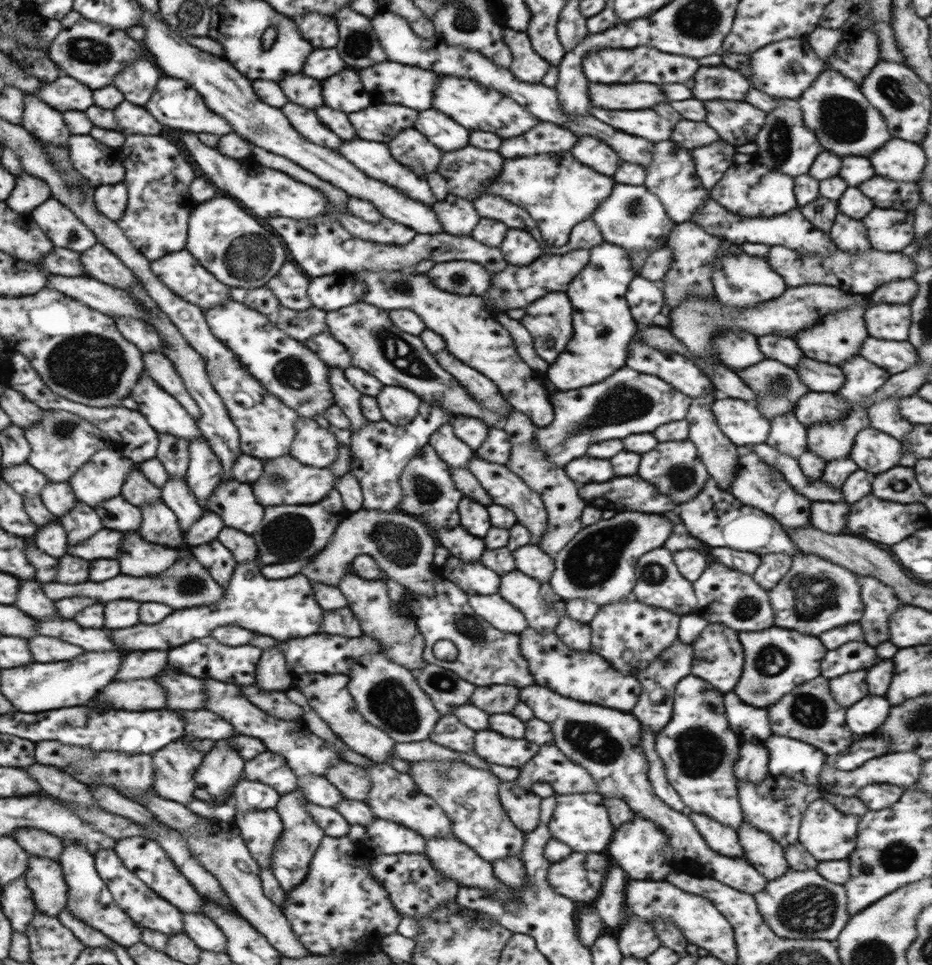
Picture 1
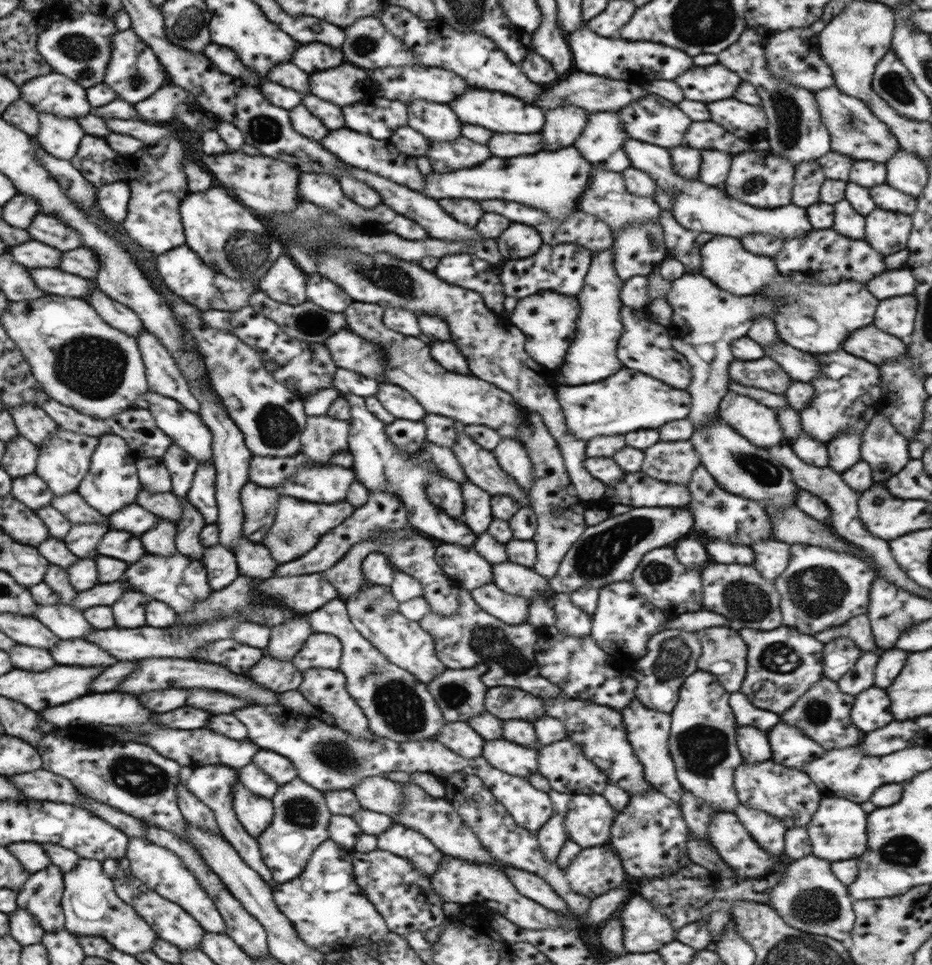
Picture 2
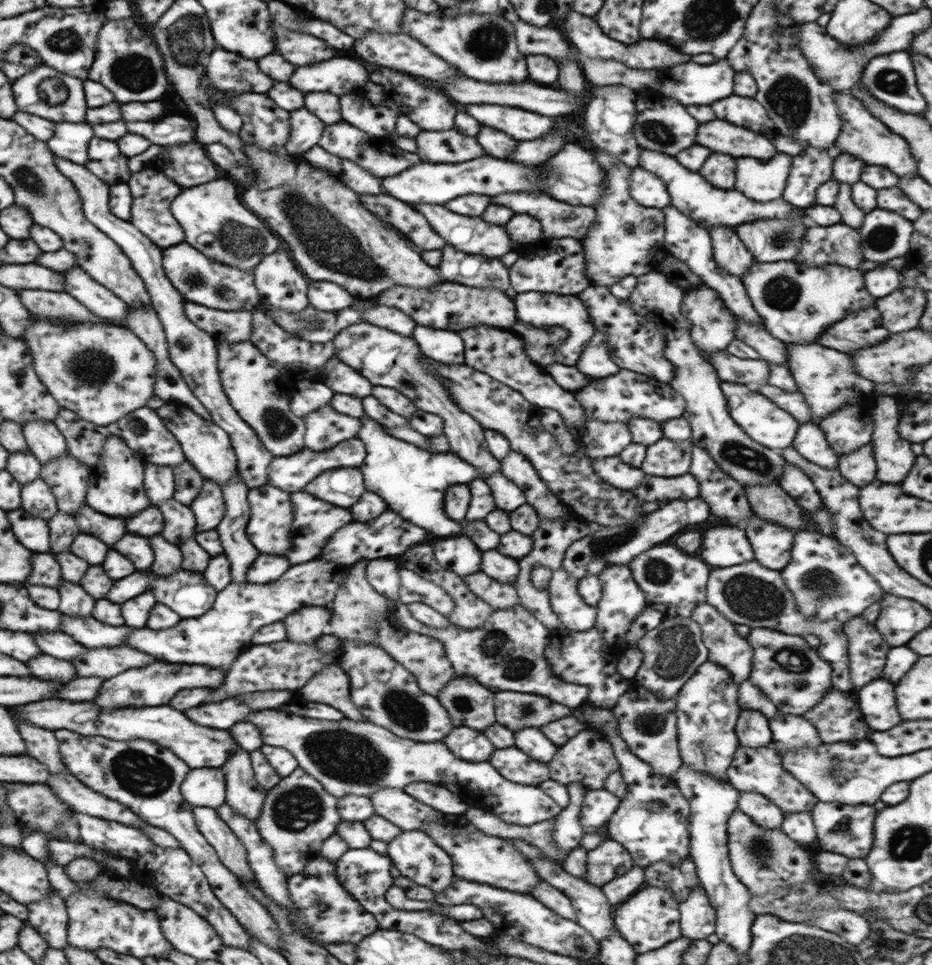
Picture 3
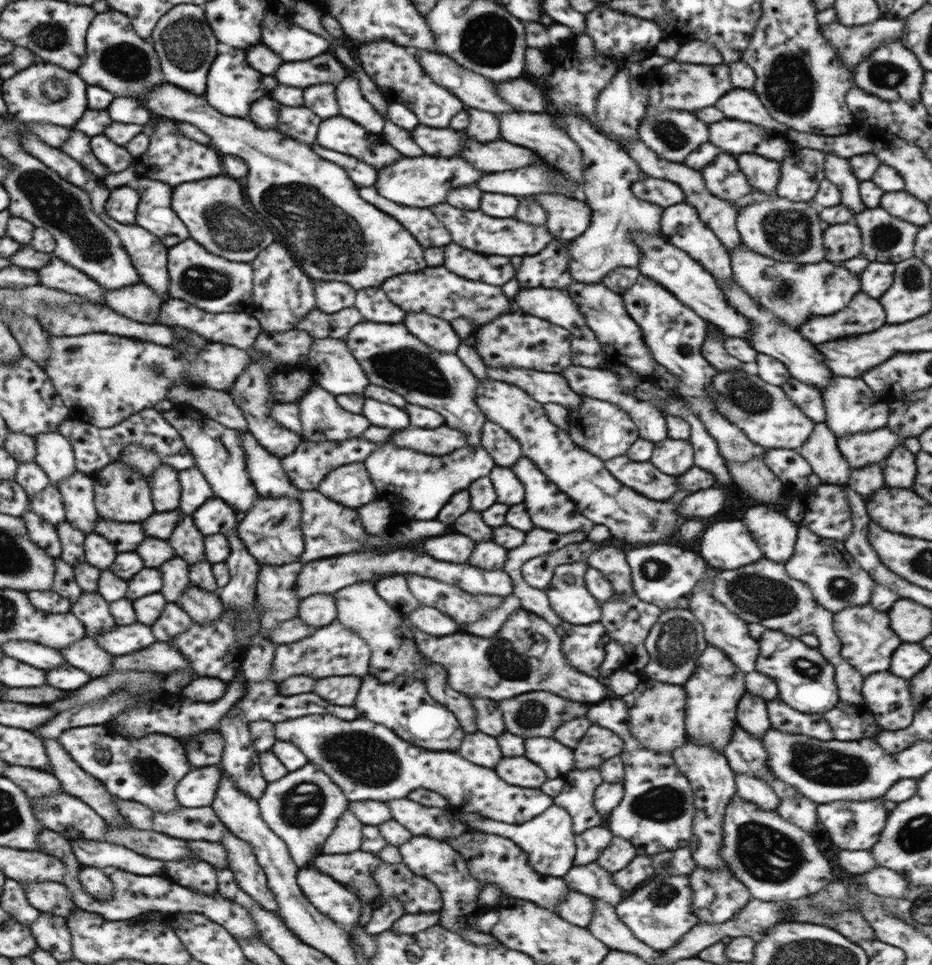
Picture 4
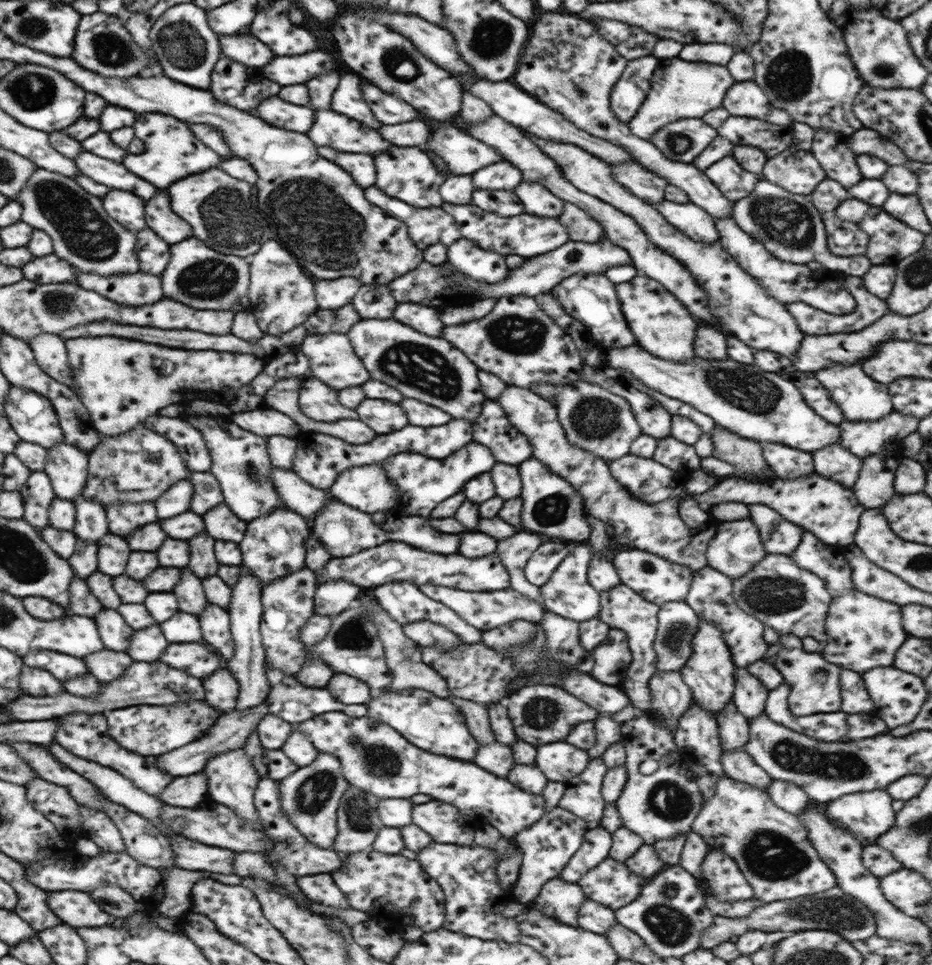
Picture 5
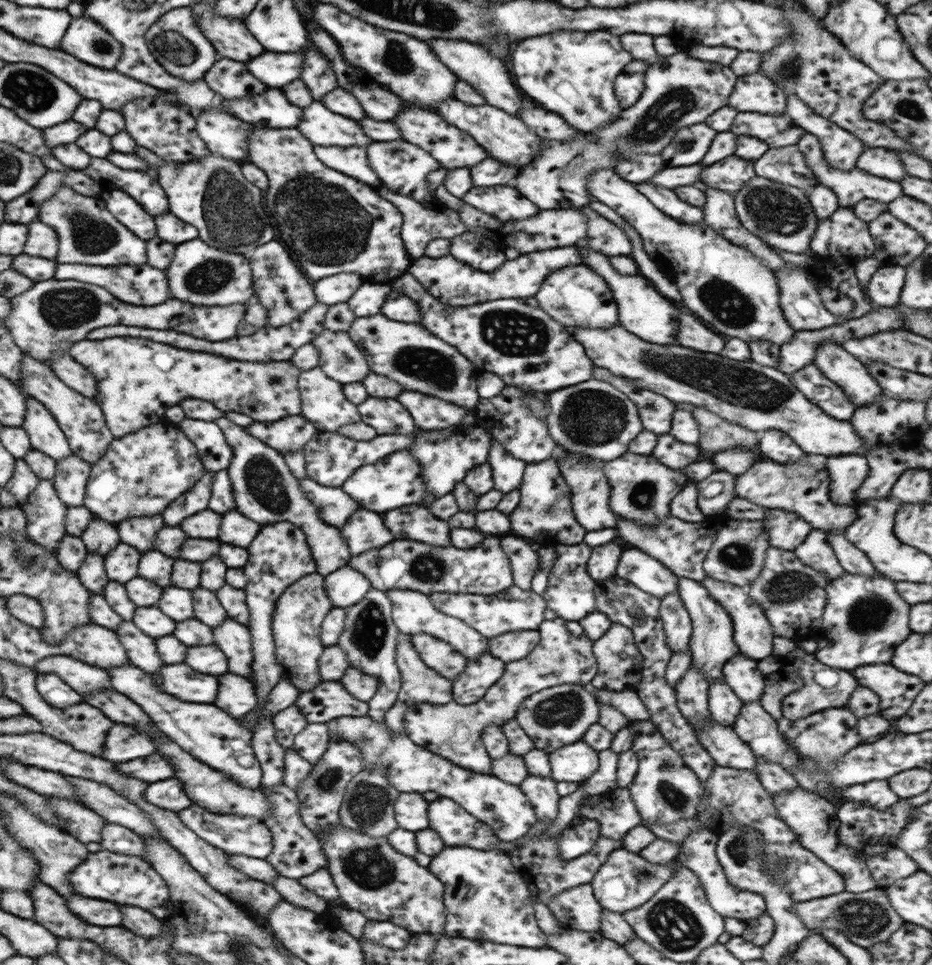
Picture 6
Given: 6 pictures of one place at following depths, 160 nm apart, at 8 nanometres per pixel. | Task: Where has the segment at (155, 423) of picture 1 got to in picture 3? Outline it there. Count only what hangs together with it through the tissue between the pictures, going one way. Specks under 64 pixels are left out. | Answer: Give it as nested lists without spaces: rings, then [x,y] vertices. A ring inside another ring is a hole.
[[[166,402],[160,408],[155,410],[159,417],[162,419],[164,426],[176,437],[176,440],[180,443],[181,449],[185,454],[185,459],[195,466],[195,469],[200,472],[200,474],[205,479],[210,479],[218,483],[218,486],[224,486],[234,475],[238,475],[237,468],[237,456],[235,455],[235,450],[233,449],[232,443],[230,442],[228,433],[220,428],[212,420],[206,420],[202,418],[199,414],[196,414],[193,410],[186,407],[182,403],[176,402]]]

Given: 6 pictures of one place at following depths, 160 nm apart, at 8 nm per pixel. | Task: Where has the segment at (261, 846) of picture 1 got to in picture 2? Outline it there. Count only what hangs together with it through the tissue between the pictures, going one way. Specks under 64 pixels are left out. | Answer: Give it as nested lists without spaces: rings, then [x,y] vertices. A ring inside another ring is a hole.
[[[236,772],[237,783],[233,794],[233,809],[240,824],[255,839],[262,834],[272,822],[274,807],[271,799],[256,796],[240,781],[240,772]]]

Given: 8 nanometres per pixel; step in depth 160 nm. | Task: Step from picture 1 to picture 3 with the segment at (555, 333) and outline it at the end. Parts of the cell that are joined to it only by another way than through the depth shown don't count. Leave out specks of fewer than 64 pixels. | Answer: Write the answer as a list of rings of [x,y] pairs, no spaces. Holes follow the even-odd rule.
[[[531,291],[518,294],[516,300],[513,301],[518,321],[524,324],[531,324],[534,328],[560,326],[564,330],[567,330],[567,337],[556,349],[555,362],[564,364],[564,366],[575,366],[579,354],[584,350],[584,347],[595,333],[595,327],[591,322],[591,316],[585,304],[578,296]]]

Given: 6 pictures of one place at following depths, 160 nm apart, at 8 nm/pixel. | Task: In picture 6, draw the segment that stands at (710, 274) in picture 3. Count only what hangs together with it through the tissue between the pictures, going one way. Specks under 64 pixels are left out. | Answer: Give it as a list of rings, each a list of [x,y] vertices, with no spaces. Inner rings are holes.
[[[636,183],[635,187],[648,200],[652,202],[658,210],[667,214],[670,218],[675,218],[684,224],[698,224],[704,220],[703,207],[692,206],[680,198],[670,188],[662,188],[650,183]]]

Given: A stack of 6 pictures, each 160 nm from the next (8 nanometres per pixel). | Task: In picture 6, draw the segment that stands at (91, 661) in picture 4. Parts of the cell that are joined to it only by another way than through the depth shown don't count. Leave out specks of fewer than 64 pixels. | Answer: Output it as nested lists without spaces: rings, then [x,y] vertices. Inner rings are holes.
[[[132,663],[110,667],[107,668],[107,671],[110,675],[111,688],[142,707],[142,710],[152,719],[155,726],[163,731],[168,738],[179,744],[188,754],[208,765],[208,767],[224,773],[226,777],[235,780],[244,788],[261,787],[261,767],[251,745],[252,733],[247,728],[244,728],[238,719],[224,712],[214,703],[188,702],[170,696],[170,693],[159,689],[159,686],[153,681],[152,674],[149,675]]]

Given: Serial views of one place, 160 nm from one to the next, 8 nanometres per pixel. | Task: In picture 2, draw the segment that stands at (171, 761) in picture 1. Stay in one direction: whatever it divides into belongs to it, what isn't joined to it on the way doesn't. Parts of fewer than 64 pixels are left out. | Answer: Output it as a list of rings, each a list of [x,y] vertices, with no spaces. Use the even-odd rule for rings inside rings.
[[[182,781],[177,784],[176,794],[179,809],[186,822],[194,823],[203,829],[212,831],[214,834],[221,834],[213,810],[210,810],[208,806],[200,802],[200,799],[196,798]]]

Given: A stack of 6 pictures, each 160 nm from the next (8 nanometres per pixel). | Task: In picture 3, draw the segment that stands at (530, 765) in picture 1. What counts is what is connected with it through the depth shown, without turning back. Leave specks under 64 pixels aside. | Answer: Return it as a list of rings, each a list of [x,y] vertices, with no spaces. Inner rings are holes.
[[[592,729],[586,730],[579,732],[576,736],[570,738],[568,742],[558,747],[558,750],[551,758],[552,760],[547,764],[550,772],[549,778],[564,785],[577,782],[586,786],[588,791],[598,790],[604,788],[605,780],[610,773],[619,771],[619,763],[606,736],[600,732],[594,734]]]

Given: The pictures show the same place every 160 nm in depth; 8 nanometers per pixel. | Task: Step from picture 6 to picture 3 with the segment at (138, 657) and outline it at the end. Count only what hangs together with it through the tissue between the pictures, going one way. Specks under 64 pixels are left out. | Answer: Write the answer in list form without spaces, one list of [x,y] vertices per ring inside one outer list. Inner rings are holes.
[[[62,581],[57,591],[60,595],[58,611],[78,618],[91,616],[97,600],[92,598],[79,584]]]

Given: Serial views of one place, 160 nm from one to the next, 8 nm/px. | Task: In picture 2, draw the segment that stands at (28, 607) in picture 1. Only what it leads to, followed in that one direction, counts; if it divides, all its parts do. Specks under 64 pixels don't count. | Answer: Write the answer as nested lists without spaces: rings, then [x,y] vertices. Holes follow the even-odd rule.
[[[38,605],[33,616],[61,640],[86,638],[90,630],[96,630],[82,616],[81,610],[70,605]]]

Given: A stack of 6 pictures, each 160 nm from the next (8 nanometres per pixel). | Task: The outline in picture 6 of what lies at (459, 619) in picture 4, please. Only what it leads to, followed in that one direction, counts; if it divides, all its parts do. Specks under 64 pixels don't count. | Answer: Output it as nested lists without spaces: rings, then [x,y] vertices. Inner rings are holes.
[[[514,585],[493,595],[442,593],[432,594],[429,597],[440,612],[468,622],[474,630],[478,630],[488,640],[508,632],[538,631],[540,624],[545,620],[544,610],[547,608],[543,595],[532,590],[522,590]]]

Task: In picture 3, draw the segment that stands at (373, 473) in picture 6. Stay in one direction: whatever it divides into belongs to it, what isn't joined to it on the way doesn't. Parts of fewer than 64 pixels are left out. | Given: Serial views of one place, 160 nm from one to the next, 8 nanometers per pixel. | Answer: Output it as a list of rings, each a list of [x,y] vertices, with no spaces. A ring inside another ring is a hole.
[[[358,467],[325,470],[312,479],[306,492],[320,501],[348,509],[366,492],[363,474]]]

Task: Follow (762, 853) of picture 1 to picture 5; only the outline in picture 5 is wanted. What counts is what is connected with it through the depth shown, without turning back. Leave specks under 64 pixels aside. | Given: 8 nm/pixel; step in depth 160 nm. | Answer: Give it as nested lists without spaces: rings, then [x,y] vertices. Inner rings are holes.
[[[742,748],[737,750],[723,750],[720,764],[724,768],[725,776],[729,776],[738,782],[745,782],[750,786],[757,786],[767,790],[773,778],[768,776],[760,766],[757,766],[753,758]]]

